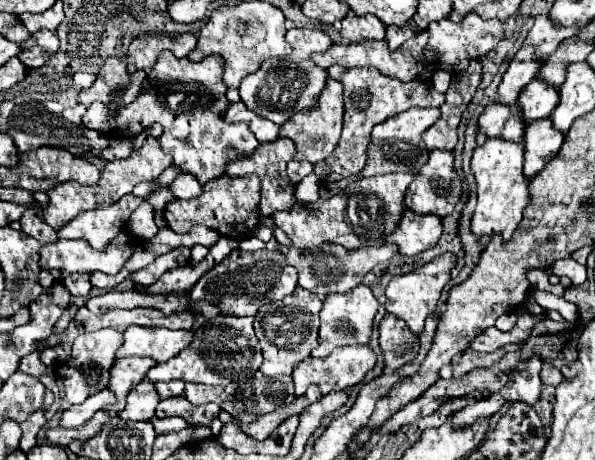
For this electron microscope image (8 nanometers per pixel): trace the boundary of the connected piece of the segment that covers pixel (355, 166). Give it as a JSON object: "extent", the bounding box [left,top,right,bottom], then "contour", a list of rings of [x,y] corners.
{"extent":[315,67,445,181],"contour":[[[329,67],[329,77],[339,81],[345,87],[345,125],[339,139],[337,149],[315,165],[315,175],[321,181],[339,181],[351,175],[357,175],[367,163],[367,149],[371,143],[371,129],[377,123],[383,123],[389,117],[395,117],[411,107],[441,107],[445,103],[445,95],[435,91],[431,83],[423,83],[413,79],[403,83],[399,79],[385,77],[373,67],[367,69],[345,69],[345,67]]]}

